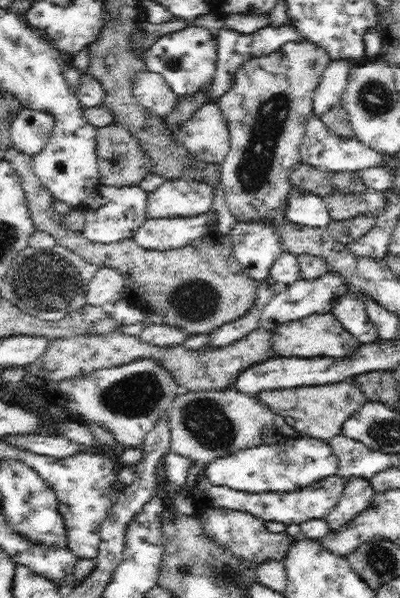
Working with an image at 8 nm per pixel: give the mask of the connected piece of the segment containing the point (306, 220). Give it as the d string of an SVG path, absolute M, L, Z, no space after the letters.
M299 187L291 189L286 208L287 221L301 228L321 230L332 221L323 197L301 190Z

